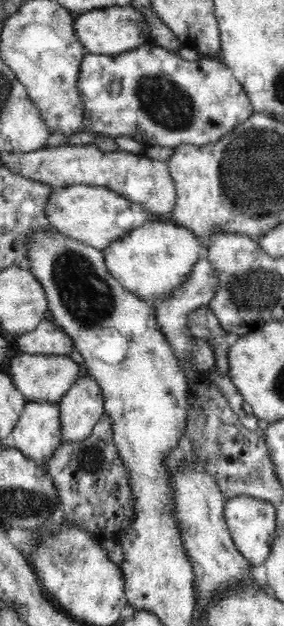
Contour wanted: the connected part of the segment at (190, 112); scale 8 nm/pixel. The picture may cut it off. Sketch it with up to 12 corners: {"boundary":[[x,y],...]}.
{"boundary":[[86,53],[82,129],[174,148],[254,112],[218,57]]}

